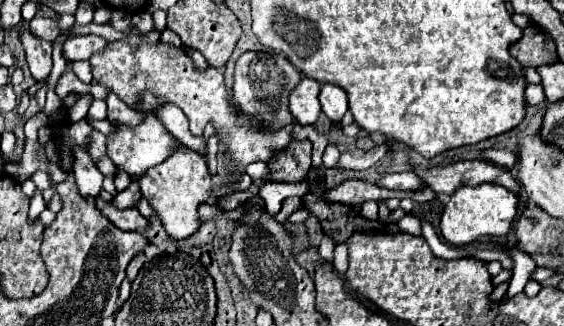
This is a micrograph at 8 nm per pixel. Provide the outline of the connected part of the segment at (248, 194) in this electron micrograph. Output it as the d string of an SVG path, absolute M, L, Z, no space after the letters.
M263 179L253 180L253 186L245 191L237 191L229 196L217 199L217 205L224 210L234 210L247 200L257 196L259 188L265 183Z

